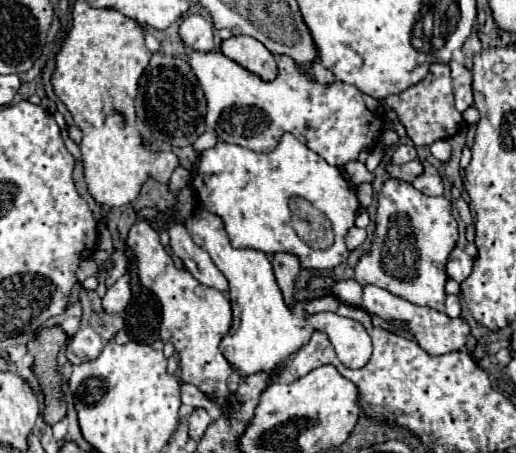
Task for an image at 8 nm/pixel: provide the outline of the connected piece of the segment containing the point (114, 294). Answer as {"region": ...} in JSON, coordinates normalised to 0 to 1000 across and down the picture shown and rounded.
{"region":[[[246,600],[238,614],[231,614],[200,653],[200,680],[207,689],[234,689],[254,662],[252,603]]]}

